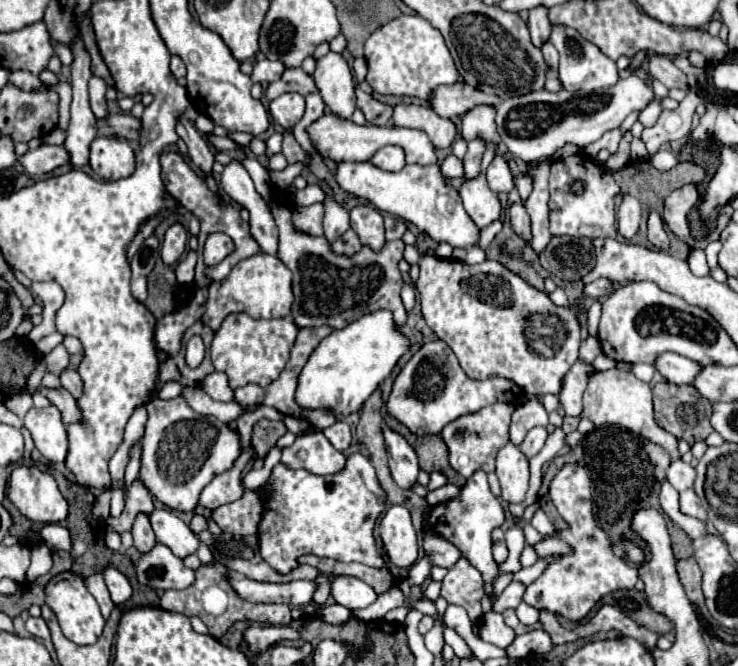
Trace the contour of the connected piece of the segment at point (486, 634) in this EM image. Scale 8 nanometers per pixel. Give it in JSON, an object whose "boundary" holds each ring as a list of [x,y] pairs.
{"boundary":[[[491,610],[481,618],[481,640],[499,648],[507,648],[515,640],[515,632],[503,622],[501,614]]]}

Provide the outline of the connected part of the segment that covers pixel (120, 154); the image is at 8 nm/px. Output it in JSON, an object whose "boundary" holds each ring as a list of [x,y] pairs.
{"boundary":[[[99,136],[91,144],[89,166],[103,180],[127,178],[135,170],[135,152],[125,140]]]}

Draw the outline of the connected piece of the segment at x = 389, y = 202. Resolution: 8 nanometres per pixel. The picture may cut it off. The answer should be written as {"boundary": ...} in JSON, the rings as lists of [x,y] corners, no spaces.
{"boundary":[[[341,162],[337,166],[335,178],[345,192],[369,200],[381,212],[389,212],[413,222],[435,242],[447,242],[453,248],[471,248],[479,244],[481,228],[467,216],[459,192],[447,184],[439,164],[407,164],[399,172],[387,172],[373,166],[371,162]]]}

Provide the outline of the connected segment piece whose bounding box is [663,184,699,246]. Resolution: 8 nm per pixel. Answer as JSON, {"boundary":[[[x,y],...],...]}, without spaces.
{"boundary":[[[685,184],[679,190],[673,190],[667,198],[665,198],[665,212],[663,212],[663,220],[669,226],[669,230],[685,240],[689,246],[693,246],[693,238],[689,234],[689,224],[687,224],[687,214],[689,210],[697,204],[697,188],[693,184]]]}

